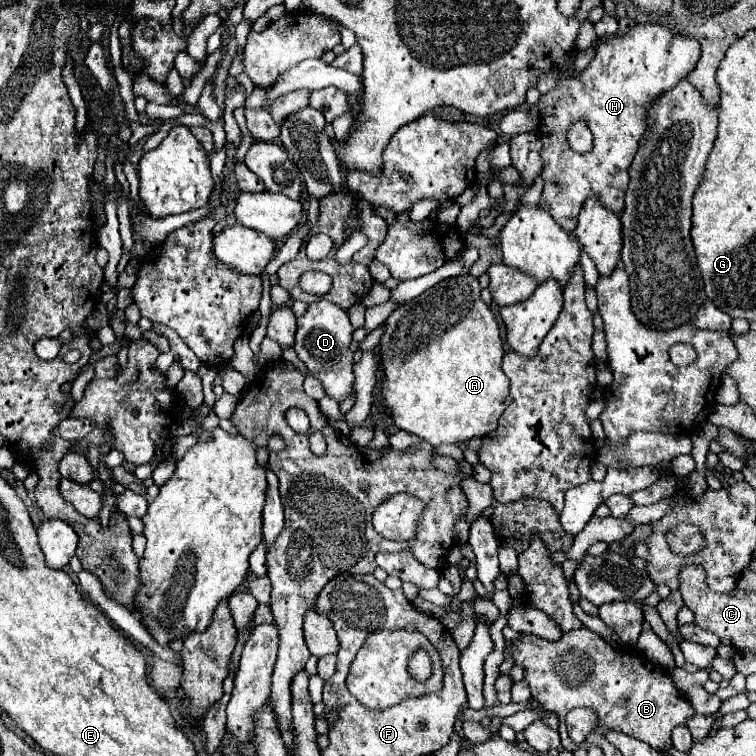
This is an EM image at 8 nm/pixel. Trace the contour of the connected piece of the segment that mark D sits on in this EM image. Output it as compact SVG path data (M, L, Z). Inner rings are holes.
M318 300L314 304L308 306L306 314L302 314L298 318L298 332L296 332L296 342L294 342L294 350L298 354L298 358L306 364L308 372L318 378L326 390L326 396L344 402L346 398L350 398L350 394L354 392L354 352L350 348L352 344L352 332L354 326L348 320L346 310L342 310L340 306L328 302L328 300Z

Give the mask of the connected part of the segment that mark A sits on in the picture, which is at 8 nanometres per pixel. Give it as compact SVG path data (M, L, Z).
M472 274L442 280L394 310L388 318L386 332L380 338L380 348L384 368L382 404L390 410L390 416L400 430L416 434L432 446L486 436L496 428L500 414L510 404L510 380L502 372L504 344L500 326L490 306L480 298L480 284Z

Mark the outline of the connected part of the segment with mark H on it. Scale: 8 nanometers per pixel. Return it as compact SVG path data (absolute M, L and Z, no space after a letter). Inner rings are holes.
M636 24L622 36L600 40L592 62L578 78L564 78L558 88L542 96L538 136L544 140L544 192L538 206L548 210L566 232L576 228L580 206L588 196L598 196L610 210L624 208L628 168L646 130L644 108L692 72L700 48L696 38L680 36L664 24ZM578 120L584 120L594 136L594 148L588 154L576 154L566 138L568 128Z

